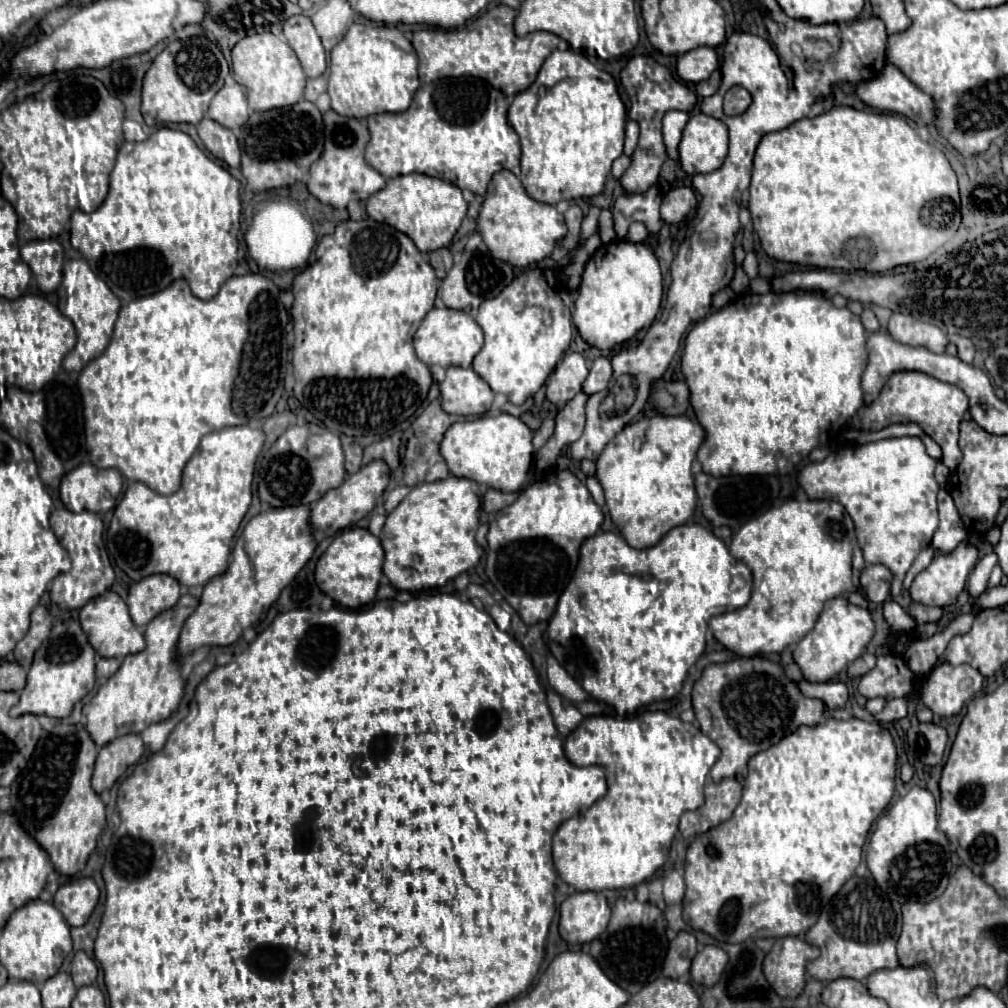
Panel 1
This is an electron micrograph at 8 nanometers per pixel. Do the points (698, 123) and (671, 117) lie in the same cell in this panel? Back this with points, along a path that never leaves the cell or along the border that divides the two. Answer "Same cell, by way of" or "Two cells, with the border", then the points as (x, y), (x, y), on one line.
Two cells, with the border (678, 161), (679, 144), (681, 143), (683, 137), (683, 130), (685, 129), (685, 126), (687, 125), (687, 122), (689, 121), (691, 114)

